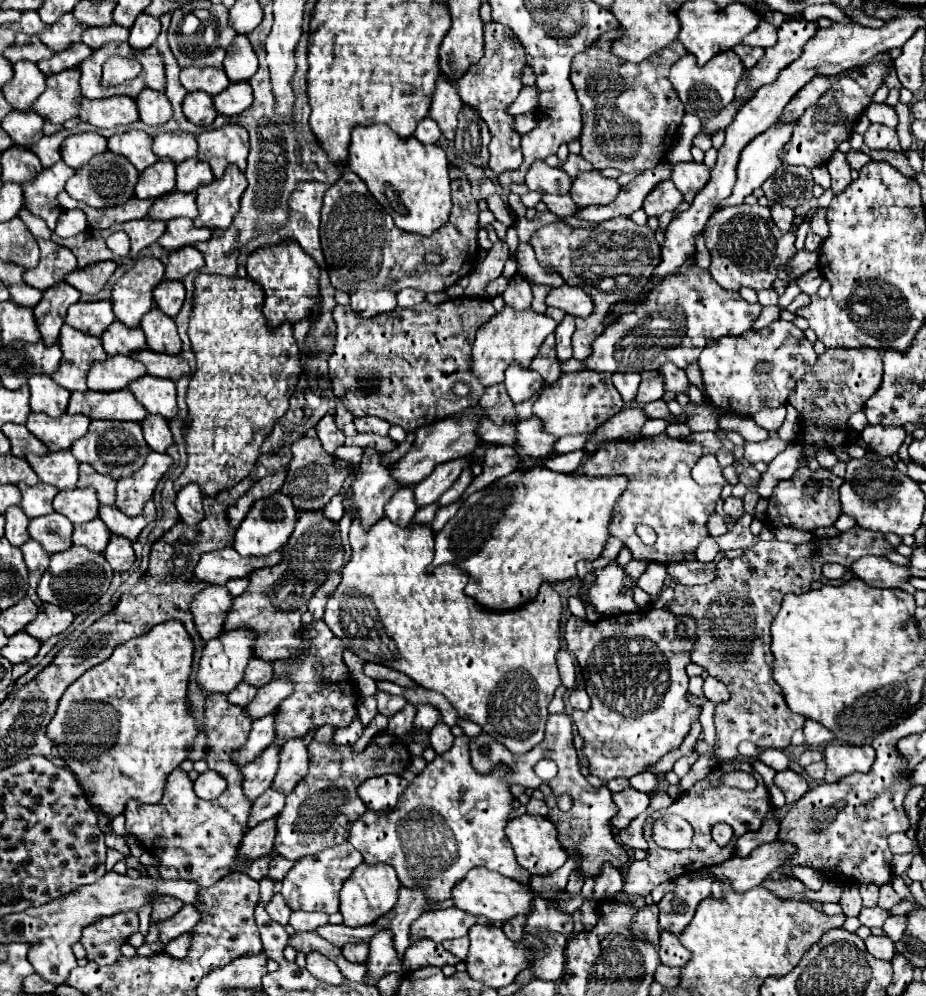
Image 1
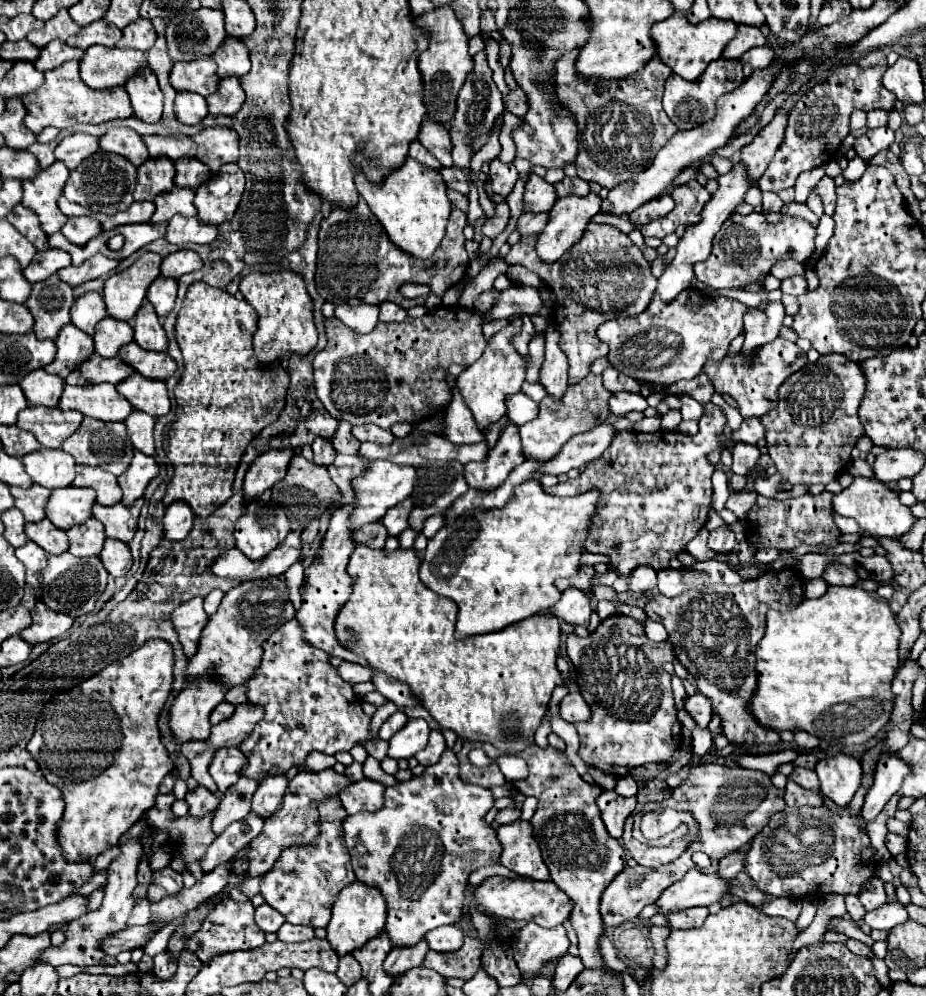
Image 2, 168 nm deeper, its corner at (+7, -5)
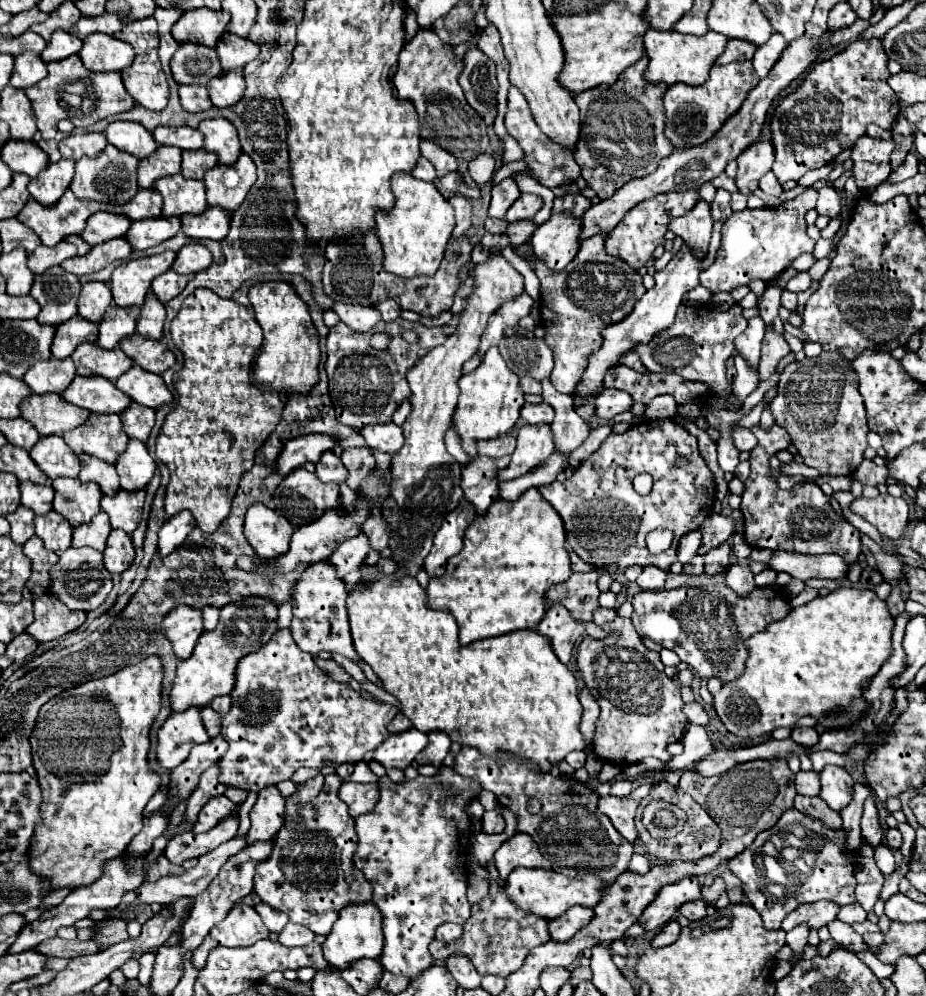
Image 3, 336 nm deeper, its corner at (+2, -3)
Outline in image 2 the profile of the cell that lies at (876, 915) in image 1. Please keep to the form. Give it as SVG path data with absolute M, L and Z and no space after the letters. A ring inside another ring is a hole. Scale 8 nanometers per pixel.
M887 901L885 905L881 905L881 909L875 909L871 913L865 915L865 923L871 927L871 929L883 929L883 931L889 931L893 929L895 925L901 925L909 919L909 913L905 909L905 905L901 905L899 901Z

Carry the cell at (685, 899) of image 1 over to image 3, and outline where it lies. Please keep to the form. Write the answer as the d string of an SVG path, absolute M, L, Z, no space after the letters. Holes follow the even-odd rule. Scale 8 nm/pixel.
M698 901L698 903L684 903L680 907L680 915L684 915L686 919L690 921L698 921L706 915L706 903L704 901Z

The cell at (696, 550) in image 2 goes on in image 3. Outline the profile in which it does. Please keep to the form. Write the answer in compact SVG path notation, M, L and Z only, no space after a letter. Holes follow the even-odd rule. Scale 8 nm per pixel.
M694 555L690 563L684 565L684 573L690 573L690 575L700 575L704 573L704 555Z

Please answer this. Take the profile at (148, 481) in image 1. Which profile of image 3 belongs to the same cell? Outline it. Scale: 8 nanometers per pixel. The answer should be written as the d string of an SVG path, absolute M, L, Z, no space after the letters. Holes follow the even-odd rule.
M130 441L130 447L118 457L116 471L124 491L140 491L154 477L156 463L148 455L148 447L144 443Z

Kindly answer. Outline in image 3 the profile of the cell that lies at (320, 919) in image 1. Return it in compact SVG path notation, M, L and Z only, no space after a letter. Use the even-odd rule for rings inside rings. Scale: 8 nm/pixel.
M288 923L282 933L280 933L280 939L278 939L282 945L286 947L298 947L298 945L308 945L314 941L314 933L308 931L306 927L302 925L296 925L296 923Z

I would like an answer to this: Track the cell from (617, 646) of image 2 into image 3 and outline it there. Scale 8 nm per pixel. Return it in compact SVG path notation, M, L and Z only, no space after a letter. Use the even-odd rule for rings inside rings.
M616 617L610 623L608 631L610 635L606 639L584 637L584 641L578 647L578 671L582 673L586 687L590 689L590 693L594 695L594 699L598 701L602 709L600 719L596 721L596 735L592 739L592 751L602 761L608 761L614 765L634 765L650 755L668 763L670 753L666 751L666 747L670 743L680 741L688 725L688 719L682 713L684 701L680 697L680 689L664 673L660 655L656 651L650 651L642 643L642 639L636 635L636 629L630 619Z

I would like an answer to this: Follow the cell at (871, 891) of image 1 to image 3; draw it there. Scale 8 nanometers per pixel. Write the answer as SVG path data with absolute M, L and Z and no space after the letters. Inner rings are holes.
M852 903L852 905L844 905L838 913L838 919L852 925L852 923L860 923L866 919L866 911L862 909L860 903Z

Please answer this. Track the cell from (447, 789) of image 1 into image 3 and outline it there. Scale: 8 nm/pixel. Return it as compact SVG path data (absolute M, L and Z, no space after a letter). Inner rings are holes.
M438 767L438 773L432 775L432 777L422 777L418 775L414 781L404 781L404 783L392 783L386 775L380 779L380 801L376 803L376 807L366 813L366 815L360 815L356 817L356 833L358 833L358 849L354 853L354 865L364 873L366 881L370 885L374 885L374 895L372 895L372 901L376 903L376 907L380 909L382 917L384 917L384 951L380 955L380 963L384 969L392 971L394 975L406 975L408 979L416 979L420 971L424 971L424 967L430 967L432 965L432 955L426 955L428 953L428 945L430 941L434 939L434 929L446 921L452 921L452 923L466 923L466 919L470 917L470 905L466 901L466 887L468 887L468 879L464 879L468 873L466 873L466 863L464 863L464 857L468 855L468 845L470 845L470 837L474 835L472 833L472 825L470 825L470 817L466 813L466 807L470 805L470 801L478 799L480 791L482 791L482 785L476 781L476 779L466 779L462 775L458 775L452 767Z

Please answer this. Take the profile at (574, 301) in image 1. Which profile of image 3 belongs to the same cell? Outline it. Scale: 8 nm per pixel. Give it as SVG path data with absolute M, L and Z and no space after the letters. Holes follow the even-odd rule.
M502 255L490 257L484 265L476 265L474 279L476 289L462 311L462 321L458 323L458 329L444 345L438 345L434 347L434 351L426 353L414 365L414 369L410 369L408 375L408 383L412 389L412 413L402 425L406 435L404 447L402 451L392 455L390 473L394 475L394 491L390 495L386 511L382 511L382 515L390 519L394 531L394 535L390 535L390 547L394 551L392 559L396 559L400 565L396 577L416 575L426 555L430 553L432 539L442 525L442 519L454 507L458 507L462 499L462 465L456 463L456 459L446 451L442 441L458 403L460 369L478 351L488 317L496 313L498 307L502 307L506 301L516 299L524 291L524 277Z

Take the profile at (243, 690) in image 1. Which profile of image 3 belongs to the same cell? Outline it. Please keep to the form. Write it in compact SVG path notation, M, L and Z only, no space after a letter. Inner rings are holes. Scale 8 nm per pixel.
M206 705L206 707L202 709L202 723L204 723L208 735L214 737L214 735L220 733L220 727L222 727L222 715L218 715L210 705Z

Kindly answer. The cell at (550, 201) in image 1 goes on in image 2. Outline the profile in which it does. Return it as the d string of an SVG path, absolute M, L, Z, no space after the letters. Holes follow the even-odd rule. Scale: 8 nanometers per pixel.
M523 213L519 219L517 219L517 231L521 235L535 235L535 233L541 233L547 225L547 213Z

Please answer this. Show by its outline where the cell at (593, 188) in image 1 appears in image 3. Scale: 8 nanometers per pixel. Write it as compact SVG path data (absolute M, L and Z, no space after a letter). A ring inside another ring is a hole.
M572 211L554 213L546 223L542 223L534 237L532 247L536 257L540 257L552 271L562 271L580 249L582 219Z

